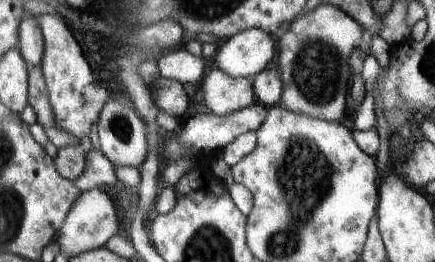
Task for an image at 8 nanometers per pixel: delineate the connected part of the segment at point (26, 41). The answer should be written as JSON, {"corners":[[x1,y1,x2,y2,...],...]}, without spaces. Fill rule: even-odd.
{"corners":[[30,16,22,18,18,35,19,43,17,48,26,63,39,66,44,53,45,43,37,19]]}

